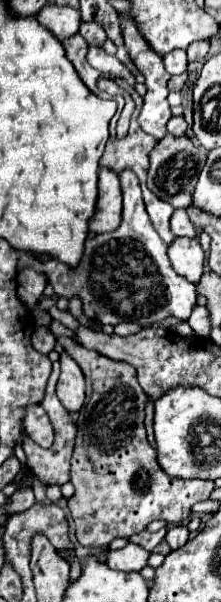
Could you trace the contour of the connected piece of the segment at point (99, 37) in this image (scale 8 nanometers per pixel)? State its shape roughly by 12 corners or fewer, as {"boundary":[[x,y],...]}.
{"boundary":[[100,23],[80,25],[80,35],[90,47],[102,47],[106,31]]}

